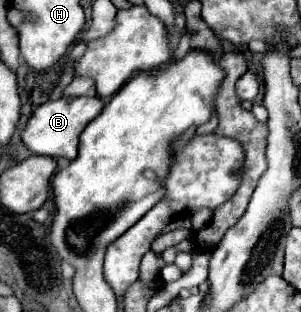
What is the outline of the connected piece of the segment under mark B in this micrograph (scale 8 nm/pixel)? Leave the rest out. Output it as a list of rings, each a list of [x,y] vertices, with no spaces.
[[[62,96],[58,100],[50,100],[42,106],[38,106],[28,120],[24,132],[22,132],[22,142],[32,154],[40,156],[54,156],[54,158],[68,158],[74,160],[78,156],[78,138],[86,124],[94,120],[104,108],[104,100],[100,96],[80,96],[80,98],[70,98]]]

